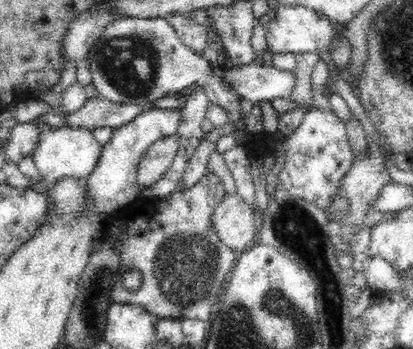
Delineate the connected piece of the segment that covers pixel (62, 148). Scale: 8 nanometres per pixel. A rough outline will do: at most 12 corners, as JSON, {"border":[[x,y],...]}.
{"border":[[43,124],[32,153],[45,193],[61,178],[87,178],[103,145],[89,130]]}

